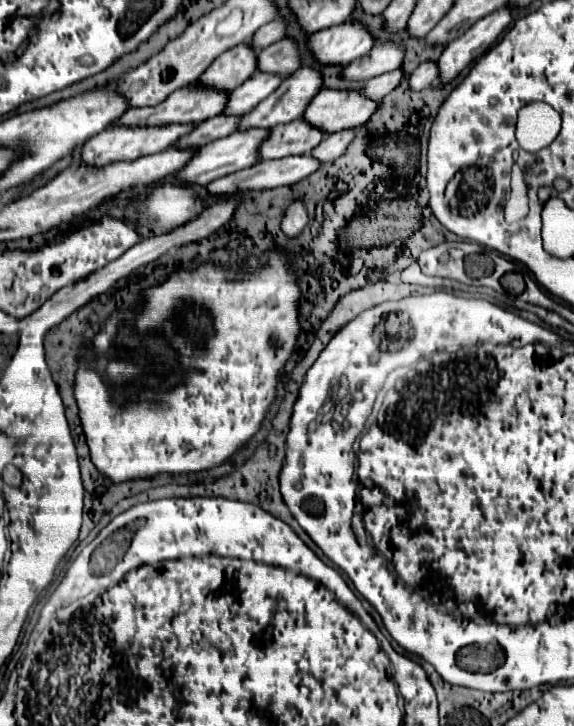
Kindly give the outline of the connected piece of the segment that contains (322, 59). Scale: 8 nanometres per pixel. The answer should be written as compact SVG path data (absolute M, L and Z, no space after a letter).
M347 20L311 34L307 48L319 66L347 66L373 48L373 36L359 22Z

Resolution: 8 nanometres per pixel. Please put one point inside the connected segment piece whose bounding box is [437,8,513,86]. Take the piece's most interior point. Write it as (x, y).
(458, 55)

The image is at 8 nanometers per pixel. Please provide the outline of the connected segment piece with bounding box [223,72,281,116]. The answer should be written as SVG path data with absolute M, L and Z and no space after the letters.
M253 72L235 92L229 94L223 116L243 116L251 112L263 98L277 90L281 84L279 76L269 76L265 72Z

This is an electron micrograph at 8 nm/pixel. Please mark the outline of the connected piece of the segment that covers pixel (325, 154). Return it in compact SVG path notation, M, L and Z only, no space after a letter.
M355 130L335 132L335 134L331 134L331 136L325 136L325 138L319 142L319 146L313 148L311 156L313 156L315 160L319 160L321 164L333 162L335 158L339 158L339 156L345 152L345 148L347 148L347 144L353 140L353 136L355 136Z

